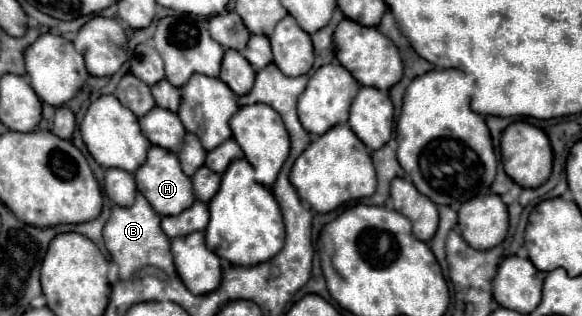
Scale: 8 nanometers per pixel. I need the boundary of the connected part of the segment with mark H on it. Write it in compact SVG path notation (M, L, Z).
M157 145L149 149L145 163L141 165L141 169L135 171L135 181L137 181L137 189L145 195L145 199L153 205L153 209L159 215L177 215L185 211L189 205L193 205L195 201L191 179L181 171L177 155Z

